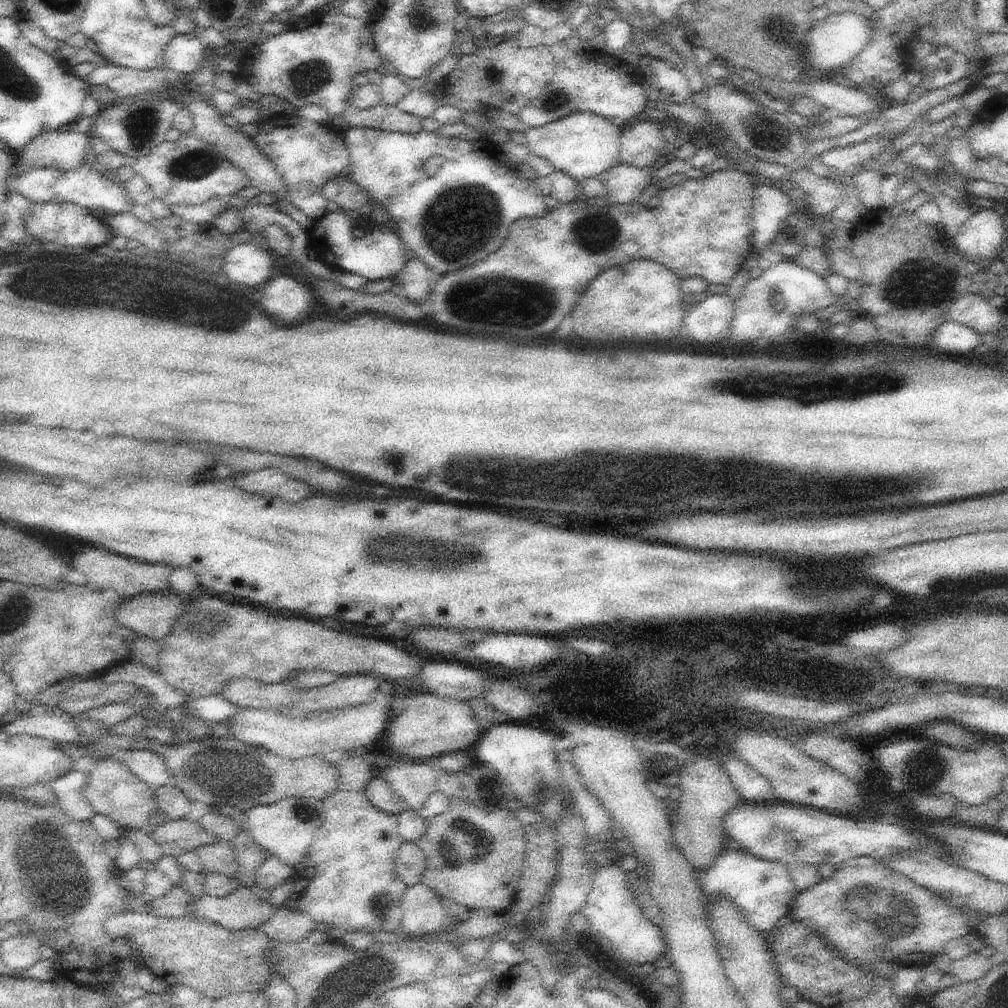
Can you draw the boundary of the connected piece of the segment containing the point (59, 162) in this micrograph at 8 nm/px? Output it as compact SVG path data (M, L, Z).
M51 130L47 134L37 136L29 142L19 154L15 164L15 174L23 174L27 170L49 168L49 170L63 170L73 172L83 166L85 150L91 146L91 134L77 134L77 132L57 132Z

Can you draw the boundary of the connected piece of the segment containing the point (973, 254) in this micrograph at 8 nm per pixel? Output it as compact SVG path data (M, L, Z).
M993 208L975 210L975 214L961 226L959 234L955 236L959 254L983 264L1003 254L1005 240L1007 224Z

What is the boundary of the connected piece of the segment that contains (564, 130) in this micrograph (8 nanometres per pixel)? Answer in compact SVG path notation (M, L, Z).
M573 112L567 118L549 122L547 126L529 128L523 132L527 140L525 146L533 154L549 160L555 172L565 172L575 182L581 182L587 178L599 178L599 174L603 174L605 170L611 170L621 162L619 160L621 130L613 126L607 118L591 112Z

